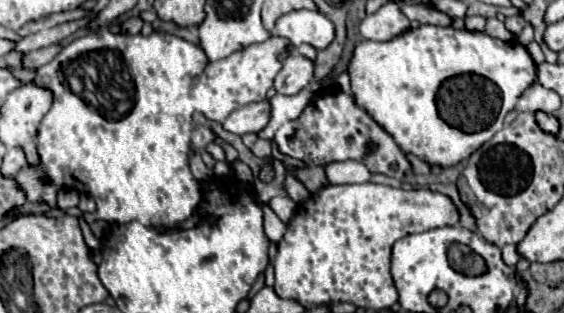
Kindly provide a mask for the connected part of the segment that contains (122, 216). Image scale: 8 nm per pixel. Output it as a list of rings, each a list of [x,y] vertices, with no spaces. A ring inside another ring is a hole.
[[[102,28],[64,46],[52,62],[38,68],[38,74],[34,78],[38,86],[50,88],[54,92],[54,104],[38,130],[40,166],[26,166],[16,176],[28,200],[42,200],[50,208],[54,208],[56,192],[62,188],[70,188],[78,192],[88,192],[98,206],[96,218],[106,222],[126,224],[138,220],[148,228],[170,228],[172,224],[190,218],[192,210],[202,200],[202,188],[190,172],[188,158],[192,149],[205,149],[216,139],[215,133],[209,127],[192,130],[192,114],[200,112],[196,110],[192,90],[202,76],[206,64],[208,60],[200,46],[186,42],[178,36],[158,32],[150,36],[128,36],[112,34],[110,30]],[[74,74],[80,74],[80,80],[84,80],[82,94],[74,94],[70,90],[68,76]]]

